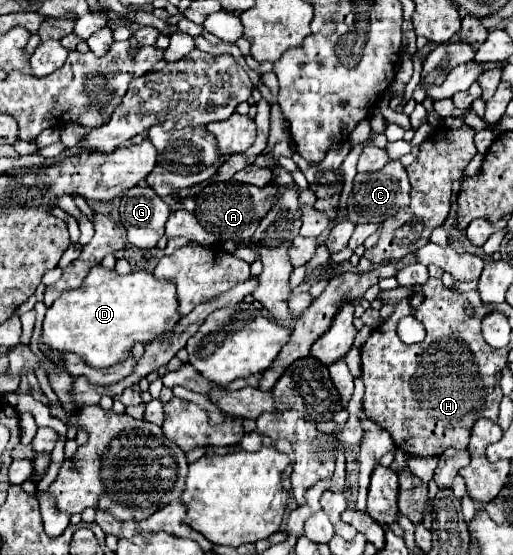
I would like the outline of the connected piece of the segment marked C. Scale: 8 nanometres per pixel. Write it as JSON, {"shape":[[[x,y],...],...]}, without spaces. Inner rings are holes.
{"shape":[[[391,160],[389,164],[383,166],[383,170],[377,172],[365,172],[357,174],[353,180],[353,190],[347,200],[347,210],[349,210],[349,220],[353,224],[361,222],[383,222],[385,218],[393,216],[399,208],[409,204],[409,180],[403,164],[399,160]]]}

